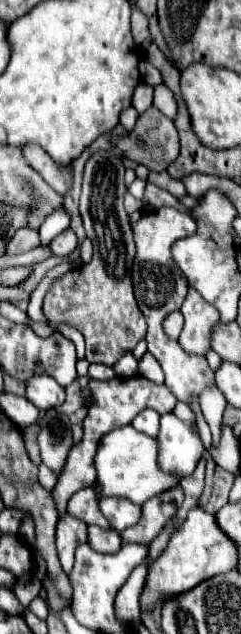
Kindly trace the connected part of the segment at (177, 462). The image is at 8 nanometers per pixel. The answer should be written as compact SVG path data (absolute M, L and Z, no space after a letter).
M173 412L161 416L161 430L157 434L157 442L157 464L159 468L163 468L163 472L175 476L177 480L193 474L203 454L203 442Z

